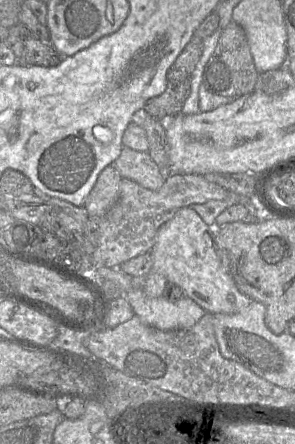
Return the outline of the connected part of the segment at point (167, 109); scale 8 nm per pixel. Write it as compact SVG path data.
M172 66L166 79L165 91L149 99L143 107L148 115L158 120L180 114L191 91L191 77L185 71Z

